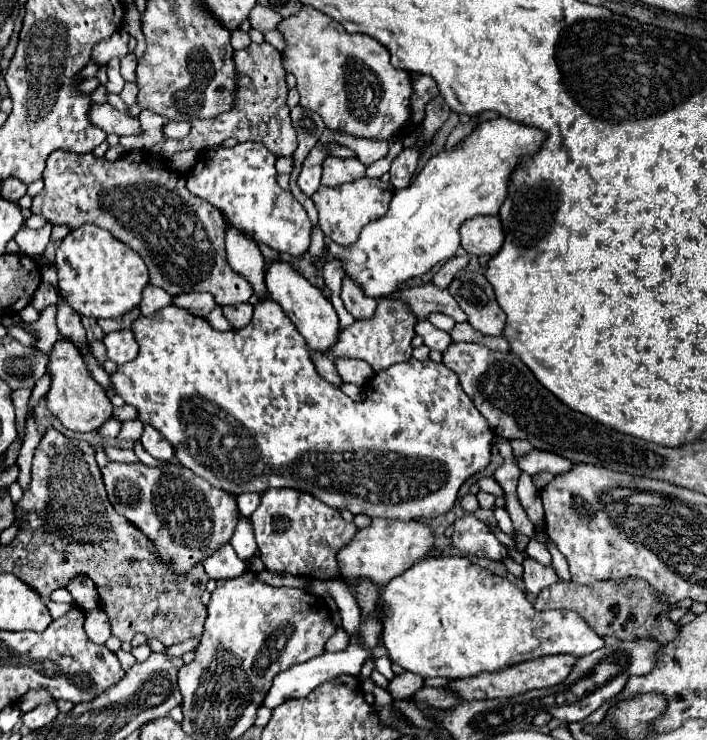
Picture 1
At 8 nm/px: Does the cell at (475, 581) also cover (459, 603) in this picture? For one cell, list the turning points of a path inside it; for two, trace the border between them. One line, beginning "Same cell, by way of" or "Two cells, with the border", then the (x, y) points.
Same cell, by way of (473, 596)

